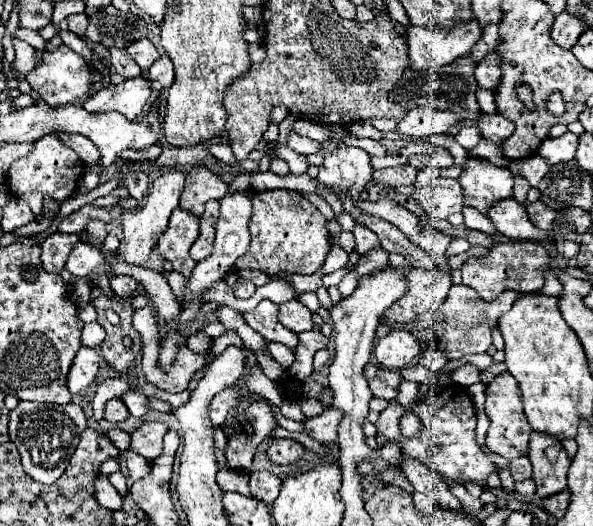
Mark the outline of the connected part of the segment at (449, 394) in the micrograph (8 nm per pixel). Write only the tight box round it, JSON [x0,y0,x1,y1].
[375,385,495,483]

